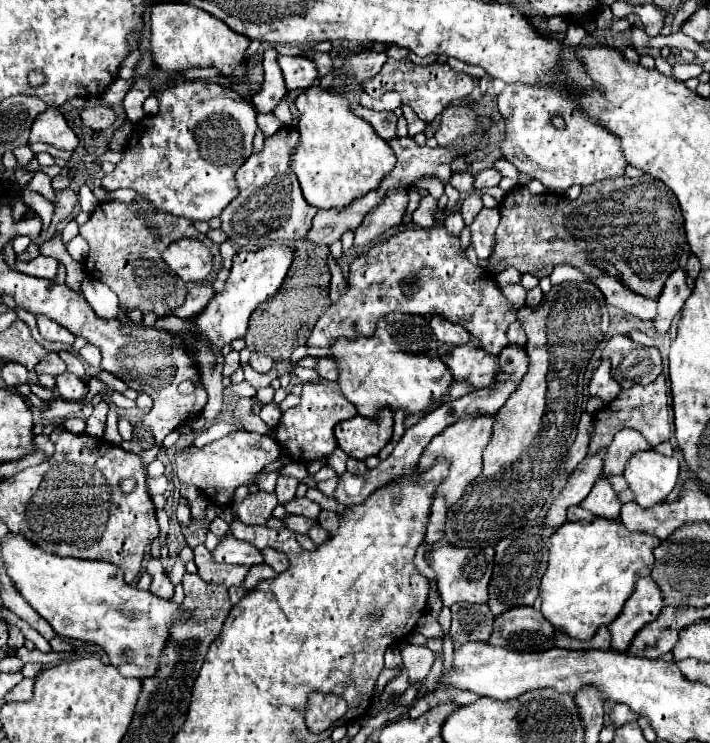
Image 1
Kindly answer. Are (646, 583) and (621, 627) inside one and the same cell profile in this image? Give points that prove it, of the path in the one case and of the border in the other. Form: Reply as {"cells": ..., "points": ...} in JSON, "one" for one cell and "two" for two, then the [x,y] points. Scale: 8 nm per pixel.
{"cells":"one","points":[[624,620]]}

